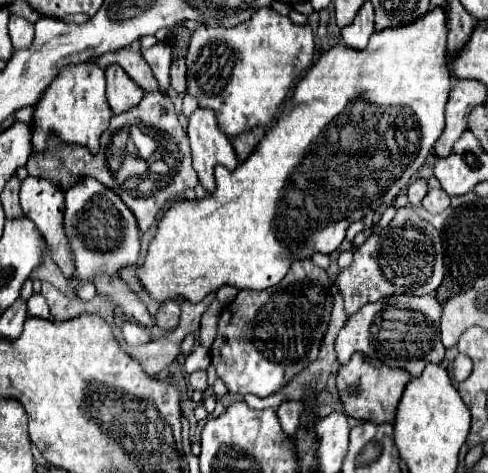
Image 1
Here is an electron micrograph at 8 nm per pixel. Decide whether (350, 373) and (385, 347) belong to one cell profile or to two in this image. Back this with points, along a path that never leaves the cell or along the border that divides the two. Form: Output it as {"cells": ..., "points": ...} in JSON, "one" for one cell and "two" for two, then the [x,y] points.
{"cells":"two","points":[[341,365],[348,364],[355,352],[361,352],[362,355],[378,358],[387,366],[402,368],[409,372],[412,377]]}

